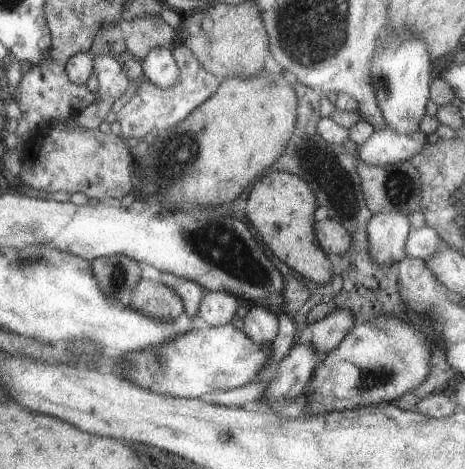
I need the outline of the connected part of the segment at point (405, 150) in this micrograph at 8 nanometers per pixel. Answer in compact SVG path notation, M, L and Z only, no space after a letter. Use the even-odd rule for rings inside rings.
M376 129L366 142L357 145L358 160L375 167L386 167L390 163L412 160L428 143L422 132L413 135L399 135L392 129Z

